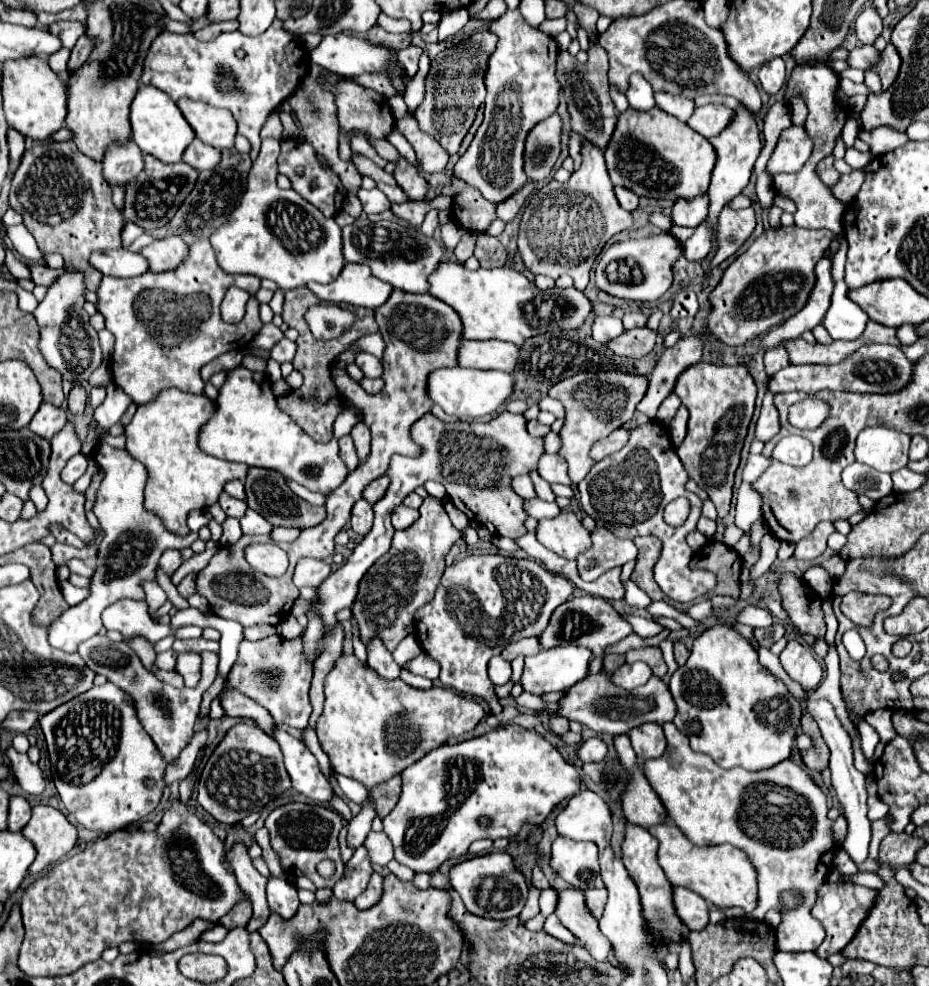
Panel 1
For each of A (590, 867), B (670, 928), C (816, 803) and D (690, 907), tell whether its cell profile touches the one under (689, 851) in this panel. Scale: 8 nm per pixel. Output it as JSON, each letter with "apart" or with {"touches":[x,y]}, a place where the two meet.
{"A":"apart","B":{"touches":[656,857]},"C":{"touches":[721,844]},"D":{"touches":[693,891]}}

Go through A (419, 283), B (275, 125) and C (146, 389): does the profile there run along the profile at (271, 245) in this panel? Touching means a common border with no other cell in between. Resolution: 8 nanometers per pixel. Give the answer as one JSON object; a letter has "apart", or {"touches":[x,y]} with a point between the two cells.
{"A":{"touches":[341,246]},"B":{"touches":[271,138]},"C":{"touches":[222,268]}}

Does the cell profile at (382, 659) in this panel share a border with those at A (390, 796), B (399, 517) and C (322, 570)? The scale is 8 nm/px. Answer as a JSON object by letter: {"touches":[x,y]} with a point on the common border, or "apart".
{"A":"apart","B":"apart","C":"apart"}

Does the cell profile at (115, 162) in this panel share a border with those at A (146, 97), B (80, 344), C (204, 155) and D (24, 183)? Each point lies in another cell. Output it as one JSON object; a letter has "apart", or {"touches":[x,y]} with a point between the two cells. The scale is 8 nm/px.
{"A":{"touches":[138,147]},"B":"apart","C":"apart","D":{"touches":[104,175]}}

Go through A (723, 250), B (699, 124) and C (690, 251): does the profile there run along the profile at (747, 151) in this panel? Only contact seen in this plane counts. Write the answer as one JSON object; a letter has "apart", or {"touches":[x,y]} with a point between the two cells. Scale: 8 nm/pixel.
{"A":{"touches":[718,217]},"B":{"touches":[724,127]},"C":{"touches":[711,224]}}

